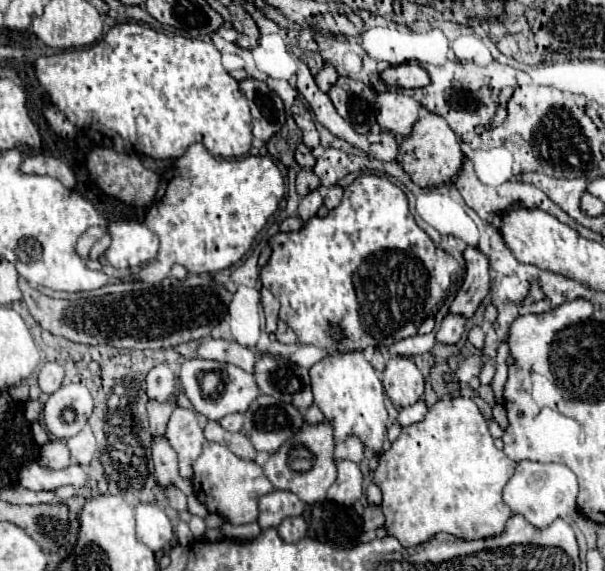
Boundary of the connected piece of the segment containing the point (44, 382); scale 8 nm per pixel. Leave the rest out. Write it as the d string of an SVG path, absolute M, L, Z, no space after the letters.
M56 362L44 364L38 374L38 384L44 394L54 394L62 386L62 380L64 380L64 368Z

